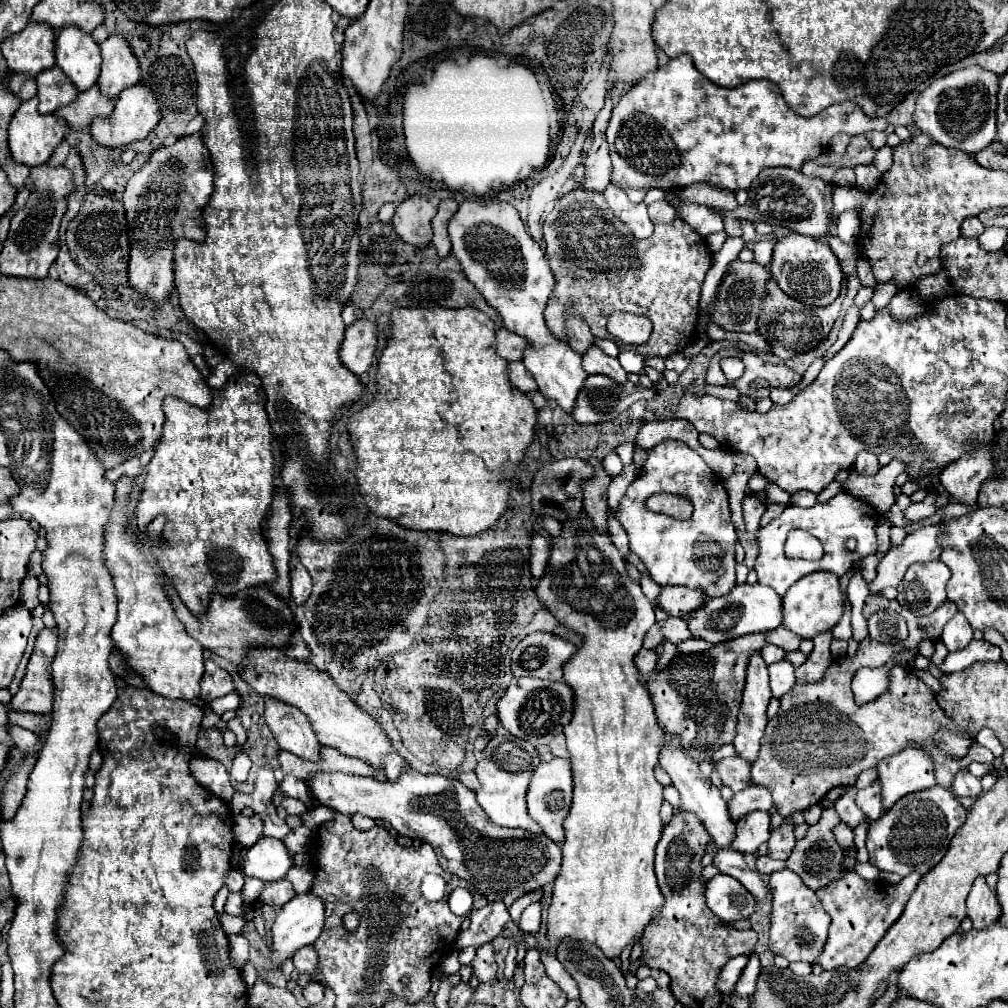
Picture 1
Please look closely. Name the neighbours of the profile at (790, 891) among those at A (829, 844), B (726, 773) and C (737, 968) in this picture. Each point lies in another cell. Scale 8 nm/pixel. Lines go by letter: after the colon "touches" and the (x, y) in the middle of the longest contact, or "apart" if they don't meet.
A: touches (800, 879)
B: apart
C: apart

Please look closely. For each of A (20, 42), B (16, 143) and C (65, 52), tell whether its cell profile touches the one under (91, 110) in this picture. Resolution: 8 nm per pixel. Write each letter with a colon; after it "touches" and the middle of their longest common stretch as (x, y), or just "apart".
A: apart
B: touches (63, 119)
C: touches (88, 88)

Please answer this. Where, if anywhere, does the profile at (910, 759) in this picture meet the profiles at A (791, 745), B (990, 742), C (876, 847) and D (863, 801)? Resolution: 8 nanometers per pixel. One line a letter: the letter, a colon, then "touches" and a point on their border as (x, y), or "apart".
A: touches (923, 747)
B: apart
C: touches (911, 792)
D: touches (881, 793)

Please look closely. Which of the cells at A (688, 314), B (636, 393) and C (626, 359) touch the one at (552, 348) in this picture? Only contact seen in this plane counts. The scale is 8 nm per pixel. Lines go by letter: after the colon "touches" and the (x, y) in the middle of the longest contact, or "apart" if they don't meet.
A: touches (548, 299)
B: touches (578, 394)
C: apart

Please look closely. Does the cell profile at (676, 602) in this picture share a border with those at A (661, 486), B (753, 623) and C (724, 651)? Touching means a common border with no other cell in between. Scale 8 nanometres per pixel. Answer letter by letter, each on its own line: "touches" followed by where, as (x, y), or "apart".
A: touches (688, 586)
B: touches (695, 608)
C: apart

